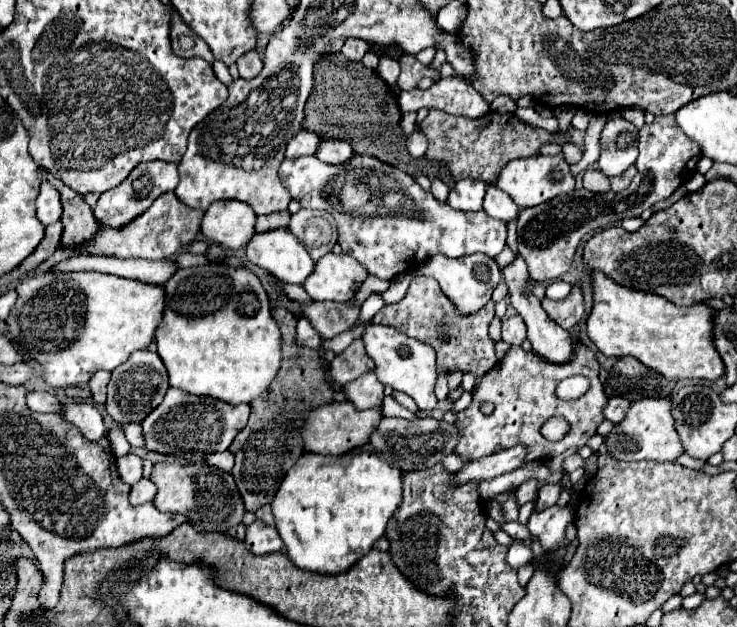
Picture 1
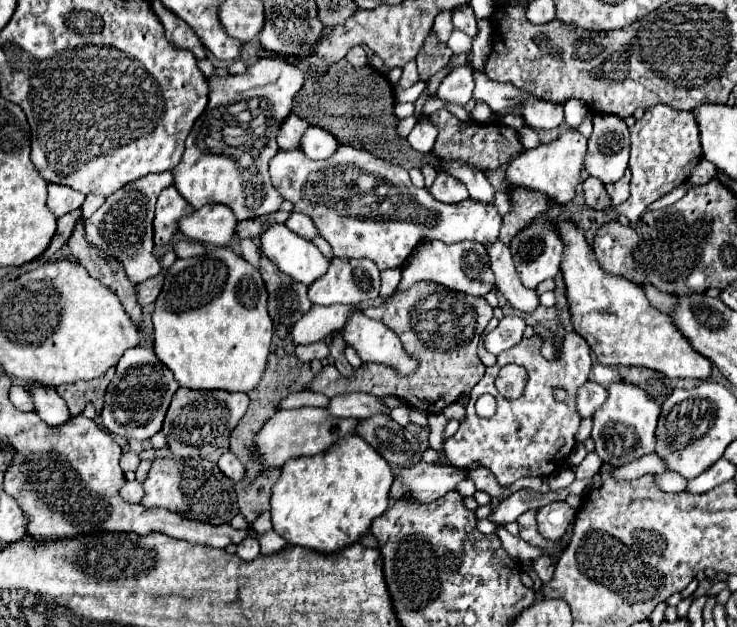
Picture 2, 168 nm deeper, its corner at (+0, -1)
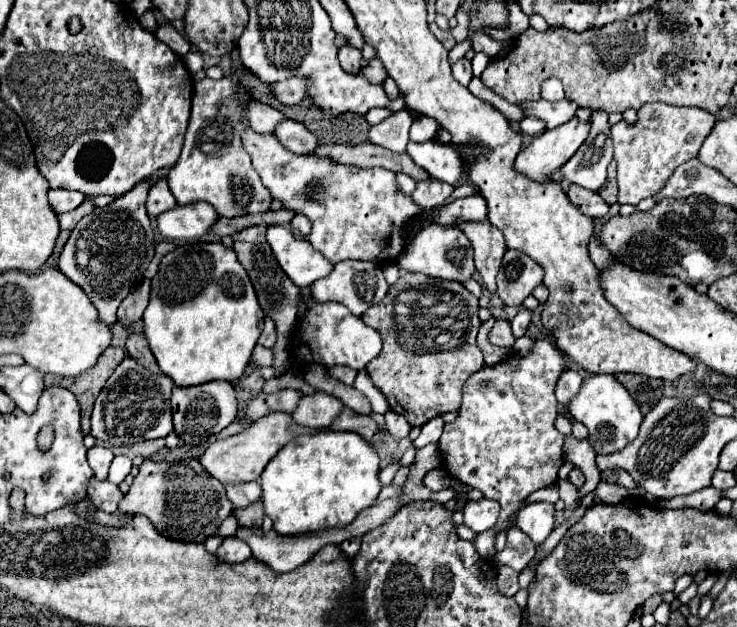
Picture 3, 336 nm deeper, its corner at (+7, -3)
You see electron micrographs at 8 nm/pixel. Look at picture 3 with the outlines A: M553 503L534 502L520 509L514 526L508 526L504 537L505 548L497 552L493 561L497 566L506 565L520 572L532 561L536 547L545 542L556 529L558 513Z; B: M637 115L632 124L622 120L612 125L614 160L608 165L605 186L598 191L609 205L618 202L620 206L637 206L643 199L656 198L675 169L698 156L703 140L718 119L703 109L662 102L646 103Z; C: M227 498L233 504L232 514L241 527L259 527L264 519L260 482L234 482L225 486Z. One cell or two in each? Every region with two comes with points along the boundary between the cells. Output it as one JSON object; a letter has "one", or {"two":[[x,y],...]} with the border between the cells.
{"A":{"two":[[514,526],[516,525],[520,528],[537,545]]},"B":{"two":[[615,160],[616,181],[618,201]]},"C":{"two":[[261,498],[254,500],[246,506],[234,508]]}}

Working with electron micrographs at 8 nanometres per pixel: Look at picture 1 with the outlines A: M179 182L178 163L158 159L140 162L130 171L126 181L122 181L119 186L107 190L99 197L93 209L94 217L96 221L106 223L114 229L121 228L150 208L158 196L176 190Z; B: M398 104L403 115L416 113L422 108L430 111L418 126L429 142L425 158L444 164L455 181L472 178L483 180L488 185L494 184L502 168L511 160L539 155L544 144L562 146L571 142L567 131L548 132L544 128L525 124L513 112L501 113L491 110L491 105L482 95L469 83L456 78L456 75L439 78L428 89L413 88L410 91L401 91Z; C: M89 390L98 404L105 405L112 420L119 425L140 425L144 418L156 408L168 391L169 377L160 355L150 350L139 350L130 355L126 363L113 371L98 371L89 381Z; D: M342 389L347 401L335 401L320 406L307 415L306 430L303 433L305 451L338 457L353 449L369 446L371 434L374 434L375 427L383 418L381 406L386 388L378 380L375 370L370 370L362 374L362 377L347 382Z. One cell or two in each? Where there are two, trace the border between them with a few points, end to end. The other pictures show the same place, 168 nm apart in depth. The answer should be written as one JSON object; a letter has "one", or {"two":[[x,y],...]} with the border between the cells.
{"A":"one","B":{"two":[[490,109],[480,117],[474,118],[450,114],[437,108],[429,110]]},"C":{"two":[[111,371],[106,385],[105,404]]},"D":{"two":[[347,401],[351,401],[359,409],[380,407]]}}

